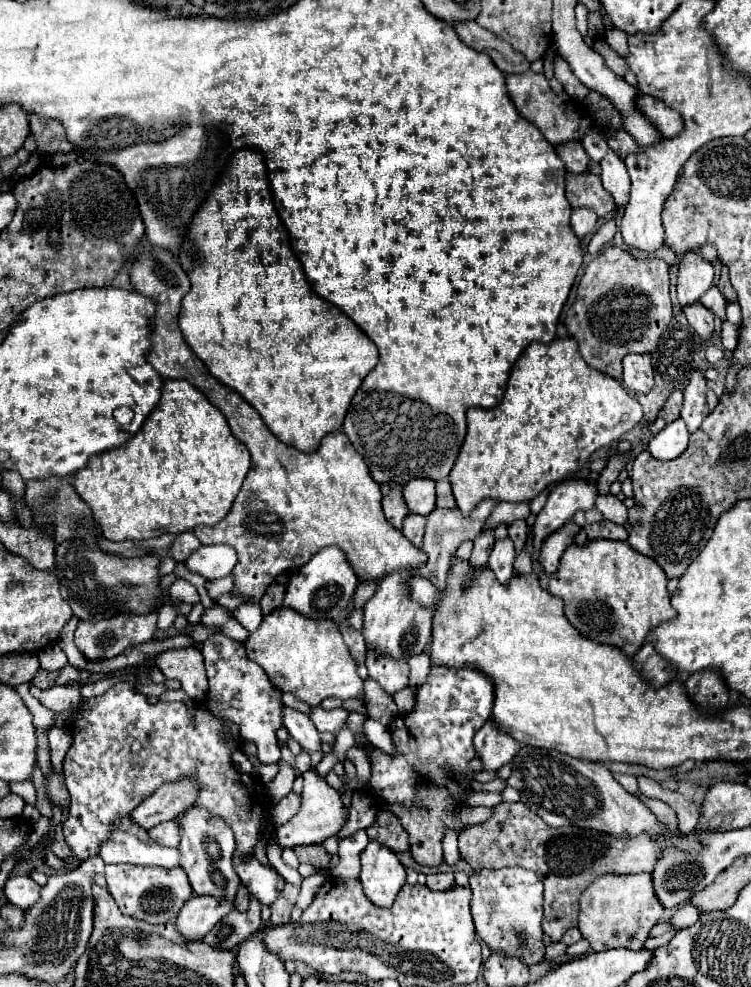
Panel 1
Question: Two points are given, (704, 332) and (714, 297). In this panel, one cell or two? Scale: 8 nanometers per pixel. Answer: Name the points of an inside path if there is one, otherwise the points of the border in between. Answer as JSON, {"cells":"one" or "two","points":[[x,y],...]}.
{"cells":"two","points":[[700,300],[700,303],[702,303],[702,305],[704,305],[706,309],[709,309],[715,316]]}

